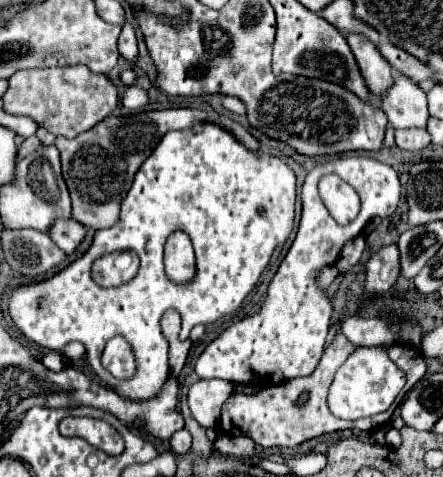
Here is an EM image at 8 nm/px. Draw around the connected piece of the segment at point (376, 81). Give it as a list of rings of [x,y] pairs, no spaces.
[[[349,35],[347,43],[355,55],[355,61],[359,65],[367,89],[375,97],[383,97],[387,89],[393,85],[391,65],[377,53],[377,49],[373,49],[373,43],[369,43],[367,37]]]

